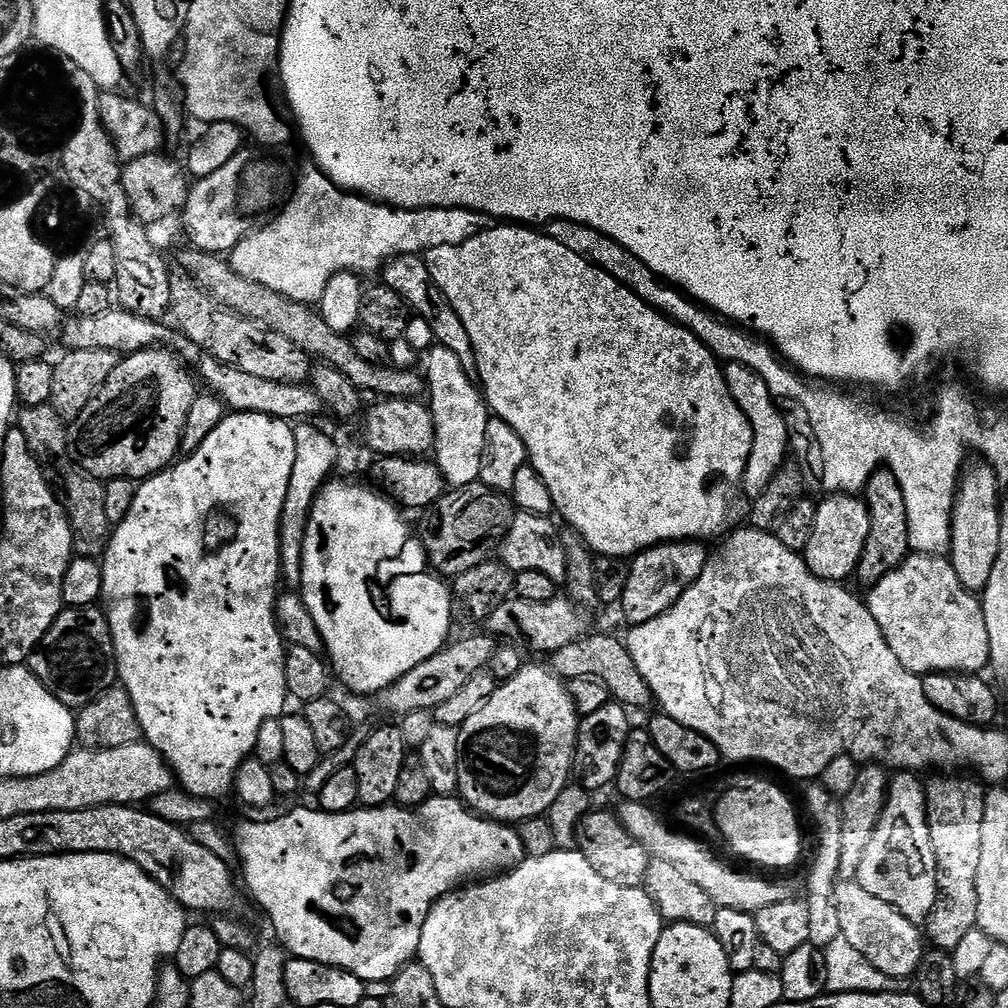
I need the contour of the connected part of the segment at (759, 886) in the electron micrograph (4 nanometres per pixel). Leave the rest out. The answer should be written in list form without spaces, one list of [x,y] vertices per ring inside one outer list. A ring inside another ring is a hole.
[[[630,800],[623,805],[624,809],[619,809],[618,815],[620,821],[624,823],[626,830],[630,834],[634,834],[634,838],[638,838],[638,842],[642,842],[644,849],[648,851],[649,857],[657,860],[665,860],[670,862],[670,866],[678,866],[678,870],[686,878],[690,878],[690,882],[695,882],[701,890],[706,890],[706,894],[710,894],[710,898],[714,898],[717,908],[729,908],[730,910],[742,910],[743,912],[755,913],[762,910],[766,906],[772,906],[774,902],[782,902],[789,899],[790,892],[787,892],[780,884],[775,884],[772,880],[763,880],[760,876],[751,876],[748,872],[739,872],[736,868],[731,868],[728,864],[723,864],[710,849],[707,843],[701,842],[695,835],[685,834],[683,831],[675,832],[672,828],[667,828],[662,821],[656,817],[656,812],[647,803]]]

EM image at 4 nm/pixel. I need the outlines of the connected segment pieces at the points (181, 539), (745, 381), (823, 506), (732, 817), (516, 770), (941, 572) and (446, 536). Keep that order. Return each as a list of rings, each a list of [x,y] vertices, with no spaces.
[[[232,412],[225,415],[224,421],[211,432],[206,442],[202,442],[202,446],[198,446],[198,450],[187,453],[183,459],[165,468],[157,476],[150,476],[143,481],[137,487],[130,514],[126,514],[126,518],[115,525],[112,539],[108,542],[108,550],[102,557],[102,608],[112,631],[118,680],[134,702],[143,739],[168,761],[181,789],[191,796],[216,802],[219,801],[219,796],[224,796],[227,792],[229,795],[233,791],[236,772],[242,762],[255,753],[258,730],[262,730],[262,722],[277,719],[285,711],[284,703],[289,703],[290,700],[284,673],[286,645],[284,637],[280,635],[280,627],[276,624],[276,583],[279,585],[282,580],[280,519],[286,506],[286,494],[290,490],[290,474],[294,474],[296,433],[293,425],[286,420],[253,412]]]
[[[728,362],[723,365],[723,369],[724,381],[730,394],[734,402],[738,402],[742,414],[746,414],[752,427],[752,449],[744,471],[744,494],[749,498],[755,498],[758,494],[762,494],[770,478],[786,463],[787,456],[784,455],[789,455],[790,452],[788,427],[770,390],[766,387],[766,382],[762,382],[762,378],[758,378],[758,374],[750,370],[750,366]]]
[[[828,494],[824,501],[816,504],[816,517],[810,534],[810,542],[806,542],[803,557],[810,571],[823,580],[848,582],[857,575],[862,558],[862,550],[866,550],[866,538],[870,538],[870,514],[867,503],[856,494]]]
[[[772,784],[732,788],[714,804],[715,827],[744,860],[764,868],[792,868],[800,860],[800,824],[788,796]]]
[[[525,663],[518,674],[514,674],[514,678],[503,681],[497,687],[494,698],[490,698],[490,702],[486,702],[486,706],[482,706],[482,710],[478,710],[478,714],[473,714],[470,718],[466,718],[466,722],[458,729],[460,734],[460,761],[458,762],[458,782],[460,783],[458,792],[465,804],[472,809],[473,812],[497,822],[519,822],[528,820],[532,816],[542,816],[547,813],[548,807],[554,802],[554,798],[558,798],[558,794],[562,794],[562,790],[567,788],[572,776],[572,760],[576,757],[576,735],[580,729],[581,717],[576,714],[576,707],[570,698],[565,681],[561,680],[551,667],[540,664]]]
[[[909,555],[893,572],[887,572],[878,583],[867,589],[866,603],[874,622],[882,630],[890,650],[898,654],[898,662],[906,670],[923,678],[934,672],[980,674],[990,664],[990,634],[986,634],[986,618],[980,600],[958,582],[951,563],[943,555]]]
[[[467,484],[445,491],[442,499],[427,513],[428,521],[420,532],[431,571],[444,578],[455,578],[487,561],[512,524],[514,505],[511,495],[481,484]]]

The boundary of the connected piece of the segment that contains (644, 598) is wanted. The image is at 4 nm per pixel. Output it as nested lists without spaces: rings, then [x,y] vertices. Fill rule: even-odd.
[[[670,540],[639,553],[631,561],[626,590],[619,602],[619,607],[624,608],[627,623],[650,622],[666,614],[666,610],[670,610],[670,606],[674,606],[674,602],[678,602],[678,598],[682,598],[686,589],[702,574],[704,563],[710,555],[709,549],[704,548],[707,547],[699,540]]]

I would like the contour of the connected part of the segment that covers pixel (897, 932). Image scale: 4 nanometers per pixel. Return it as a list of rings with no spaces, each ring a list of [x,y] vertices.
[[[855,880],[837,883],[836,901],[842,921],[840,935],[847,938],[854,950],[860,951],[870,966],[882,970],[882,974],[894,982],[900,982],[906,976],[915,977],[926,951],[926,940],[921,929],[912,924],[910,918],[894,910],[890,902],[882,902],[882,898],[874,898],[874,894],[862,890],[862,886]]]

